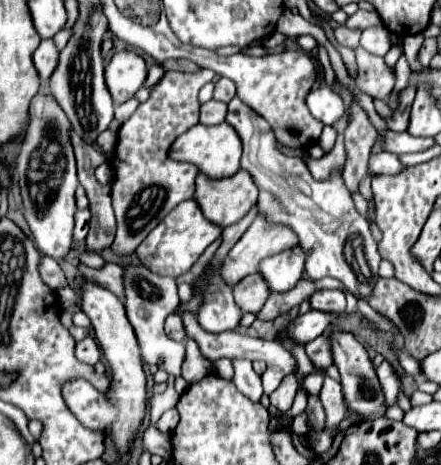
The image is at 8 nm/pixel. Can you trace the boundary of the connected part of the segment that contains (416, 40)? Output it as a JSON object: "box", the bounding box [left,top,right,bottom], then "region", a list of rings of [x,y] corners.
{"box":[403,35,423,69],"region":[[[409,35],[407,39],[403,39],[403,51],[405,51],[405,57],[407,57],[407,61],[409,61],[409,65],[411,65],[413,69],[421,69],[421,65],[415,61],[421,43],[423,43],[423,35]]]}

